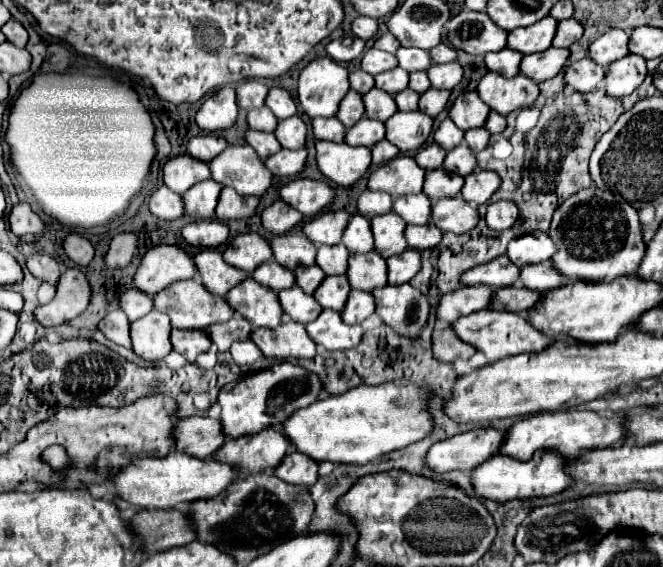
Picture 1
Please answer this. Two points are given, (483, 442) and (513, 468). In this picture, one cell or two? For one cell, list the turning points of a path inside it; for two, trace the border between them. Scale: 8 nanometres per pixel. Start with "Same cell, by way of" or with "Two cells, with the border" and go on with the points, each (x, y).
Two cells, with the border (472, 471), (482, 463), (485, 463), (489, 456), (494, 456), (497, 455), (497, 452), (501, 452)

